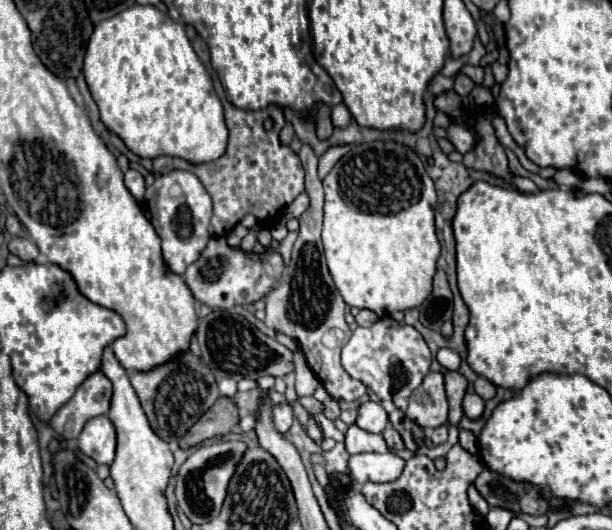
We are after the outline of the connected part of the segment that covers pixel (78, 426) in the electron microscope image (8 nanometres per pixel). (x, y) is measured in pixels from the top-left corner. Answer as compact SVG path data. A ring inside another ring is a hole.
M97 371L95 375L87 377L73 399L57 411L57 415L51 419L51 427L67 441L77 439L89 419L107 415L111 407L111 395L111 381L103 375L103 371Z

